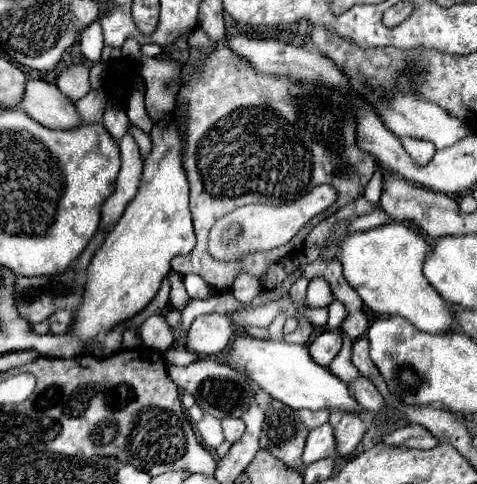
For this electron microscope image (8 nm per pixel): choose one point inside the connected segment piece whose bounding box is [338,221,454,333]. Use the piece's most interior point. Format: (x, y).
(384, 265)

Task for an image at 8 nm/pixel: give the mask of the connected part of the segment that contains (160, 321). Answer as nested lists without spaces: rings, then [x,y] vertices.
[[[152,315],[148,317],[140,327],[138,327],[138,335],[144,343],[144,347],[166,353],[172,347],[172,331],[166,325],[162,315]]]

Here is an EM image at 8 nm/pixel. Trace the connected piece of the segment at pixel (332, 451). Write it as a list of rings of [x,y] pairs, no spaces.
[[[324,423],[310,431],[306,439],[306,449],[302,455],[306,465],[326,459],[326,457],[336,457],[336,439],[334,439],[330,423]]]

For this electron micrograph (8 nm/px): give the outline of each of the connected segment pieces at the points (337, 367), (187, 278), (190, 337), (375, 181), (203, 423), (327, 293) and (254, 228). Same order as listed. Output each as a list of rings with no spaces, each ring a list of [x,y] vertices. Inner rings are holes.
[[[344,337],[344,345],[342,345],[340,353],[334,357],[332,365],[328,365],[328,371],[334,377],[338,377],[340,381],[344,381],[348,387],[352,385],[352,381],[356,381],[360,377],[358,369],[350,361],[350,353],[352,353],[352,341],[348,337]]]
[[[194,274],[185,275],[183,281],[191,299],[208,299],[210,297],[212,289],[199,275],[197,277],[194,277]]]
[[[200,315],[194,319],[186,333],[186,349],[196,355],[214,355],[224,351],[230,337],[234,335],[232,321],[226,315]]]
[[[382,169],[382,171],[376,171],[374,177],[372,177],[372,181],[366,185],[364,197],[366,197],[368,201],[378,203],[378,199],[380,199],[380,191],[382,191],[382,179],[384,179],[384,175],[386,175],[384,169]]]
[[[204,415],[198,423],[198,433],[204,441],[206,447],[218,447],[222,441],[224,441],[224,435],[222,435],[222,427],[220,427],[220,419],[216,419],[212,415]]]
[[[312,279],[306,291],[306,305],[308,307],[328,307],[332,301],[334,301],[334,295],[330,287],[324,283],[324,279]]]
[[[320,185],[320,187],[314,187],[308,195],[300,197],[298,201],[292,201],[290,205],[276,207],[276,205],[260,205],[258,203],[258,205],[240,207],[236,211],[228,213],[226,217],[222,217],[220,221],[216,221],[216,225],[210,229],[210,241],[208,241],[210,255],[218,261],[236,261],[244,253],[268,251],[268,249],[280,247],[284,243],[288,243],[314,215],[326,211],[334,201],[336,201],[334,187]],[[232,225],[240,225],[240,233],[232,243],[226,243],[222,237],[224,237],[224,231],[230,229]]]

